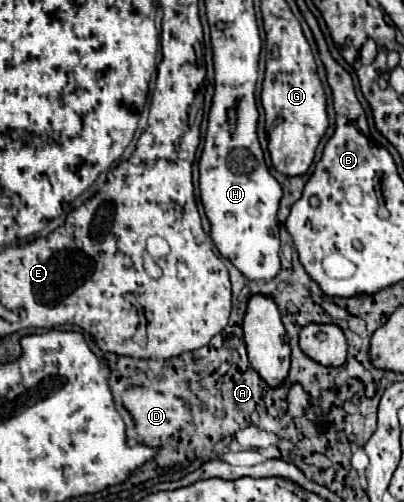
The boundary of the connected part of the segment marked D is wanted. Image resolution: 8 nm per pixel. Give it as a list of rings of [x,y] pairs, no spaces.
[[[144,386],[130,388],[122,402],[132,414],[140,438],[168,438],[190,418],[190,410],[182,398],[166,396]]]

